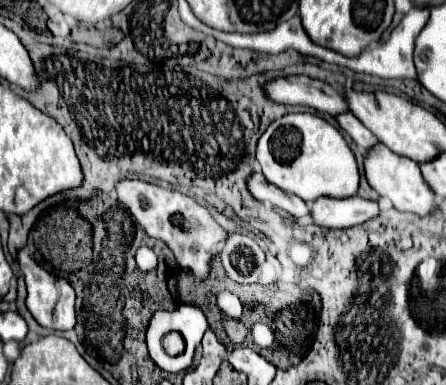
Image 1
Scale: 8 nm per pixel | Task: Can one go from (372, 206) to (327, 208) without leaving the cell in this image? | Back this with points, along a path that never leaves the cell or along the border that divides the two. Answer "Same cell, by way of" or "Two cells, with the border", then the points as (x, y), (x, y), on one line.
Same cell, by way of (349, 208)

